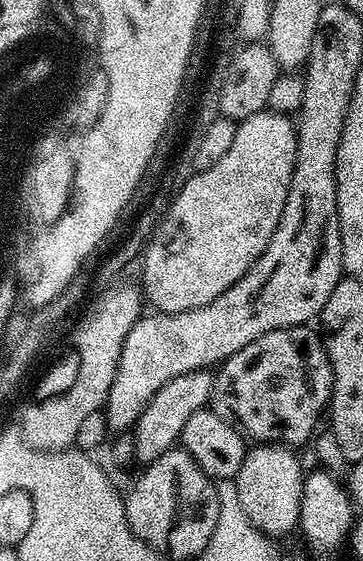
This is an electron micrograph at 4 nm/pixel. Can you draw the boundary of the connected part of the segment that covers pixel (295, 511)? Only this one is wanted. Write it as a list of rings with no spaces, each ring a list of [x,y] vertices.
[[[256,444],[242,460],[242,468],[234,479],[238,488],[238,500],[246,516],[250,516],[250,524],[273,540],[280,540],[283,534],[295,531],[300,525],[300,505],[302,504],[302,488],[304,487],[305,467],[300,467],[296,459],[297,451],[283,444]]]

